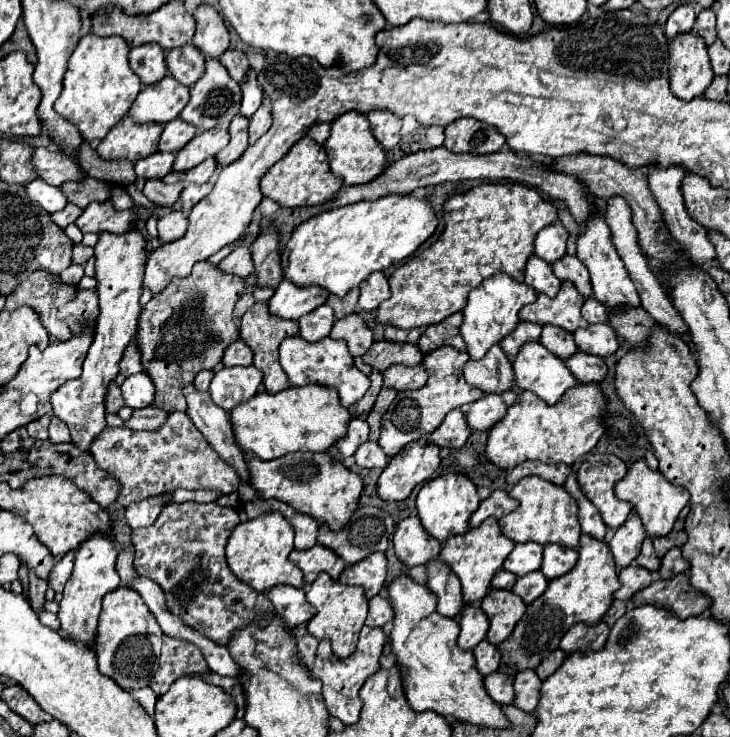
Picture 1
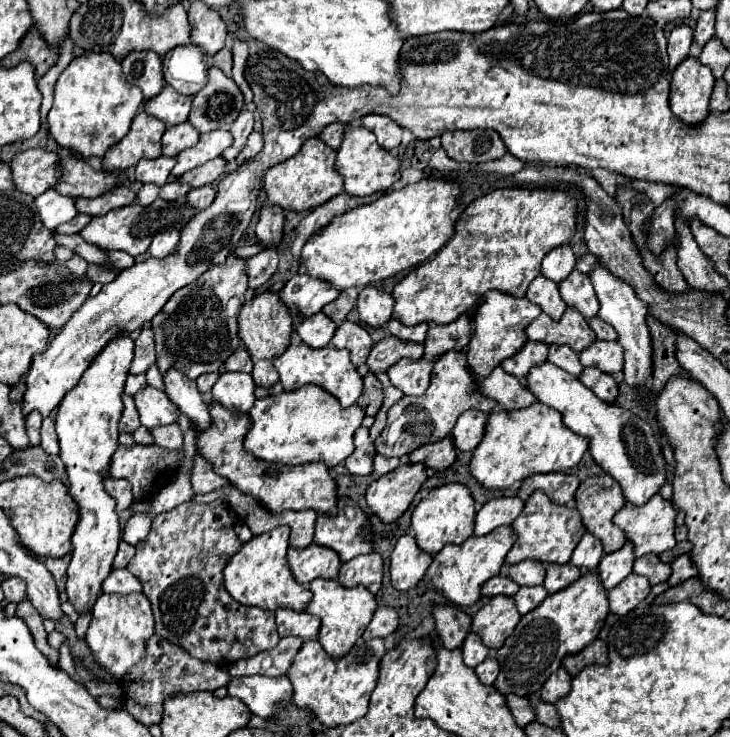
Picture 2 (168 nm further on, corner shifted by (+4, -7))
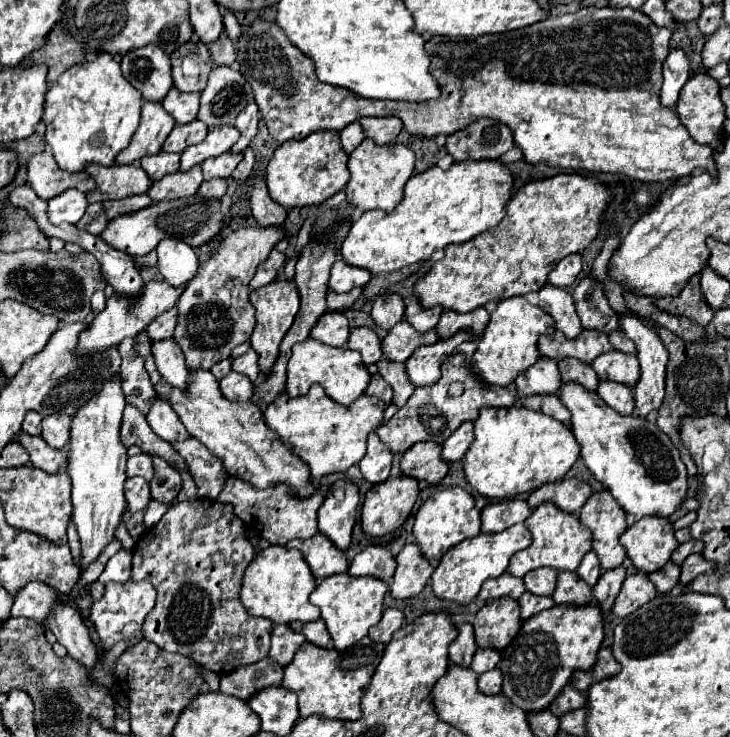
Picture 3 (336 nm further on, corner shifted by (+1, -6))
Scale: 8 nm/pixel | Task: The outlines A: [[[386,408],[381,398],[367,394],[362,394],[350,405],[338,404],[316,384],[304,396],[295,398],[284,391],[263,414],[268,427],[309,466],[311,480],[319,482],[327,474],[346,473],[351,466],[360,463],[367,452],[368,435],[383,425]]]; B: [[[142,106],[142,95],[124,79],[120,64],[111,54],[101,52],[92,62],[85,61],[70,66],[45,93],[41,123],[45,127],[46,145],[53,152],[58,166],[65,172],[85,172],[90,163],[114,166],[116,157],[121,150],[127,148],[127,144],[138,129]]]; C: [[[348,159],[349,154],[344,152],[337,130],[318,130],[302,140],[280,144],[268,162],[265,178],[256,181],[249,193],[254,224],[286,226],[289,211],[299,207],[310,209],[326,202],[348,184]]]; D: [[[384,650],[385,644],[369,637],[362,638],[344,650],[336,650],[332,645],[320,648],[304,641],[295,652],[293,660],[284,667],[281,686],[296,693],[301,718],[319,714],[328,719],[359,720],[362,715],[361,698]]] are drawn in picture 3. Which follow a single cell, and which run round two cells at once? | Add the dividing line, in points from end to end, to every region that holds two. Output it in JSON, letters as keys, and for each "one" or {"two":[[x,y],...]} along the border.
{"A":"one","B":"one","C":{"two":[[265,178],[269,195],[289,210]]},"D":"one"}

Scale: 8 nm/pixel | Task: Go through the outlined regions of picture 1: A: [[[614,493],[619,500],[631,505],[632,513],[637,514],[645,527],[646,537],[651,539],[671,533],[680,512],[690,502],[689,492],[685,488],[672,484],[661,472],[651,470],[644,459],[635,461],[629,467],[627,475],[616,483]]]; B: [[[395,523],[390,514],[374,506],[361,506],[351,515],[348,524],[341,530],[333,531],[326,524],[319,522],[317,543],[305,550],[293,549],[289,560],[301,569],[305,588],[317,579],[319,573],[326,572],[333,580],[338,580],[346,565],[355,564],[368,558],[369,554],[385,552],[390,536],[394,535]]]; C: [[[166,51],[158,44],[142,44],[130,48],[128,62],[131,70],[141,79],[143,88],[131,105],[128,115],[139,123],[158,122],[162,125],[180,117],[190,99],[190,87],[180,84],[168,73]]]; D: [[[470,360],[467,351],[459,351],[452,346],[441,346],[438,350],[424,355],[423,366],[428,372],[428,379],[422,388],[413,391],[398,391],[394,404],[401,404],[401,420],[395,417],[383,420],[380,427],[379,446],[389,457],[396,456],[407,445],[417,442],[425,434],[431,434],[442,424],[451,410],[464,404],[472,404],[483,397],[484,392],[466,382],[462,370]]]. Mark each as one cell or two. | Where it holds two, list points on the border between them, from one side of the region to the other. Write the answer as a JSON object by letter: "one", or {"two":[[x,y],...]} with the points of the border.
{"A":"one","B":{"two":[[316,543],[332,549],[346,564]]},"C":{"two":[[167,72],[160,80],[143,87]]},"D":"one"}

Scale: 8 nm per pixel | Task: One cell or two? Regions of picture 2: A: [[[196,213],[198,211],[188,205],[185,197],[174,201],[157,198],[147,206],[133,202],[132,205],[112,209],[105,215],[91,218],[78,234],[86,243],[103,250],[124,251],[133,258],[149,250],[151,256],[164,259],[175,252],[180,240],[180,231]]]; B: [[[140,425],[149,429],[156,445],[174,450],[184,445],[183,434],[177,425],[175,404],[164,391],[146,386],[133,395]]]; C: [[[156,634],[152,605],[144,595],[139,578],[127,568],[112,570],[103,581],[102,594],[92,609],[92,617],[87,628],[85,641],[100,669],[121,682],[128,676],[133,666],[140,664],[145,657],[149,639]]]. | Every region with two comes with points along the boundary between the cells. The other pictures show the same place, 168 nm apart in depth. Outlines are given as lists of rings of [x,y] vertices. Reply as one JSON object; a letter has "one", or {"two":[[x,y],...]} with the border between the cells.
{"A":{"two":[[179,231],[176,228],[167,228],[159,231],[152,238],[149,249]]},"B":{"two":[[176,422],[159,424],[149,429]]},"C":{"two":[[102,593],[128,594],[135,592],[143,594]]}}

